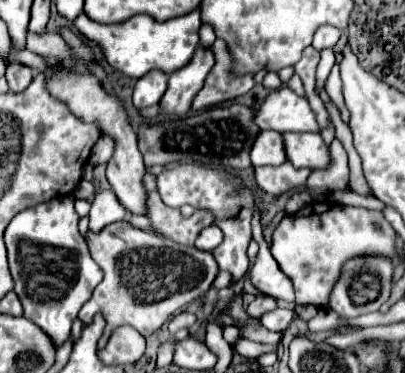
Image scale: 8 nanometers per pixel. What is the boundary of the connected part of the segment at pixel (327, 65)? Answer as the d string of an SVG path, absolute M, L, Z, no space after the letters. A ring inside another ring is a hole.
M324 48L322 50L322 60L318 64L318 72L316 72L316 92L326 84L326 78L330 74L334 66L334 50L332 48Z

